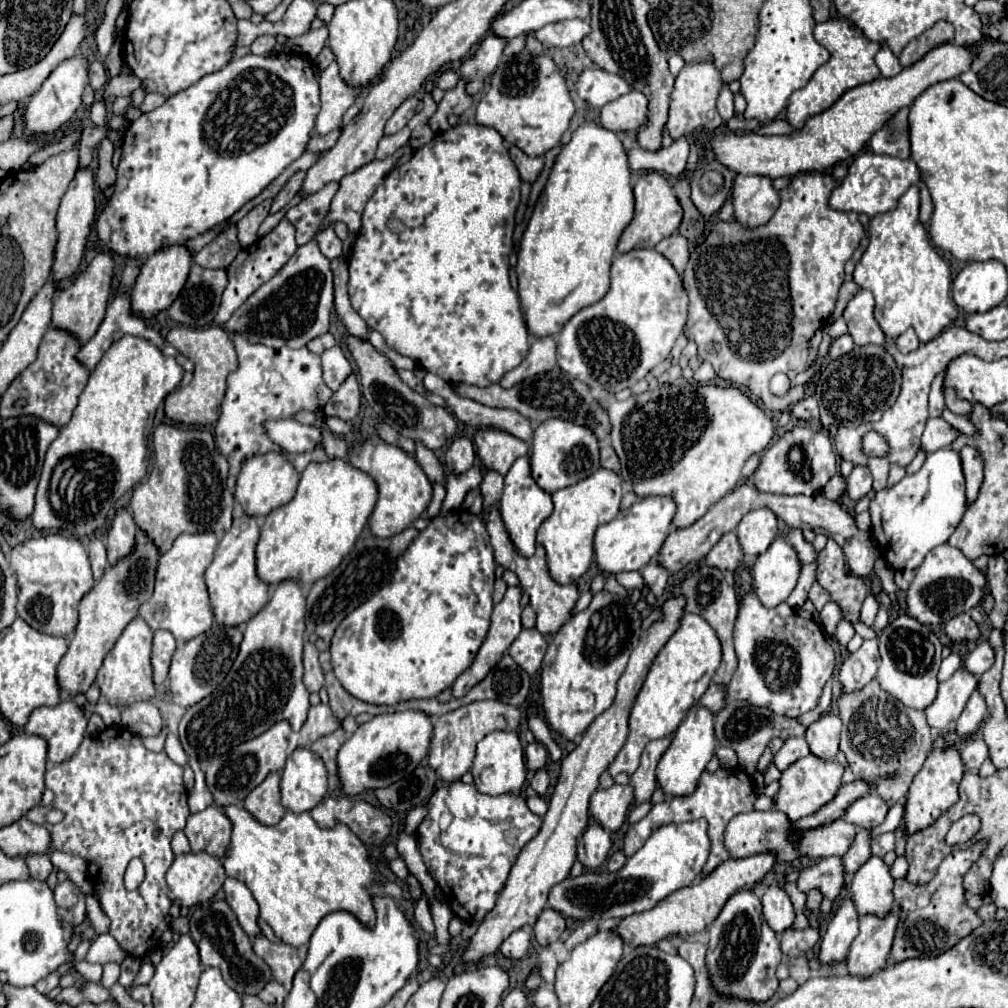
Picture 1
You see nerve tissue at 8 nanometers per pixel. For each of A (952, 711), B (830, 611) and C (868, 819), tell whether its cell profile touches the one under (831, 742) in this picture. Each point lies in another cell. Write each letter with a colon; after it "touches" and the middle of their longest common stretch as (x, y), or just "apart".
A: apart
B: apart
C: apart

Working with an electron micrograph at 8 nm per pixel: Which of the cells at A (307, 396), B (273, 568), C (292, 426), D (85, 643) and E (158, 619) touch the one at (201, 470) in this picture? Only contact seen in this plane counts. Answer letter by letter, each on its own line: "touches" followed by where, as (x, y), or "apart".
A: touches (219, 451)
B: apart
C: apart
D: touches (150, 539)
E: touches (190, 533)

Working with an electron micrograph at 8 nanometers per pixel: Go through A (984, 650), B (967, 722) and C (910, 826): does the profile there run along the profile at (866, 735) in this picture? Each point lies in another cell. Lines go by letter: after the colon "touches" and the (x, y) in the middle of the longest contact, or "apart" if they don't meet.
A: apart
B: apart
C: touches (921, 766)

